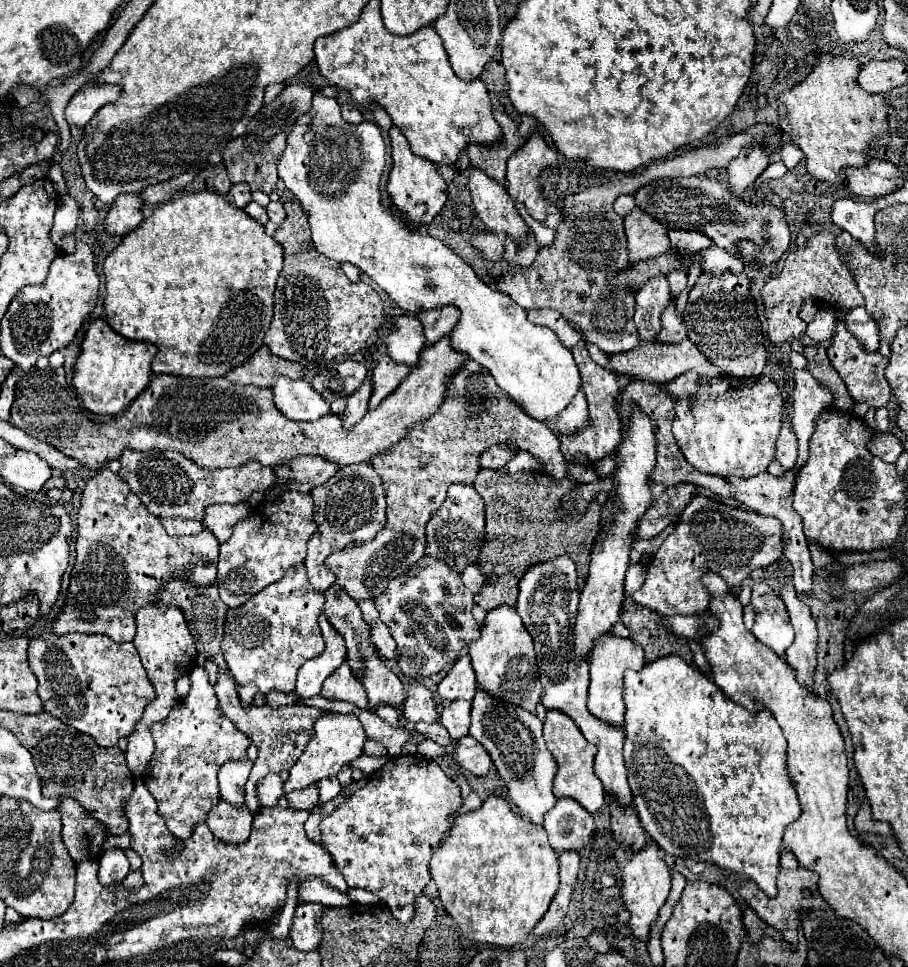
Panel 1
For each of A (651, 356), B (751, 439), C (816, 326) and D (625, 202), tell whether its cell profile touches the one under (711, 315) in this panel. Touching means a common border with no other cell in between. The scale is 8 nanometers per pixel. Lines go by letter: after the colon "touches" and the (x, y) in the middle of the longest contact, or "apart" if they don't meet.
A: touches (705, 356)
B: touches (742, 376)
C: apart
D: apart

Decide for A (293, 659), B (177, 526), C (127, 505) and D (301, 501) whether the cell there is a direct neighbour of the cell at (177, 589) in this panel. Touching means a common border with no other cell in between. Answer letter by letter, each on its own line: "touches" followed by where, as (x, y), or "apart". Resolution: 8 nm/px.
A: touches (221, 640)
B: apart
C: touches (182, 578)
D: touches (220, 597)

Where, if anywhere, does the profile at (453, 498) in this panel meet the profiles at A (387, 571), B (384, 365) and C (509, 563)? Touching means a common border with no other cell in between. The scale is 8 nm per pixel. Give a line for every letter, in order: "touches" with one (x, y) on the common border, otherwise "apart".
A: touches (442, 503)
B: apart
C: touches (484, 520)

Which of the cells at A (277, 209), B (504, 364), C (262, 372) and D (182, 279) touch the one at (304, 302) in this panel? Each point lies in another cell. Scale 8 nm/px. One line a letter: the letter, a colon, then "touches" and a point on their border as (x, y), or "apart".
A: touches (284, 214)
B: touches (310, 234)
C: touches (283, 357)
D: touches (275, 286)

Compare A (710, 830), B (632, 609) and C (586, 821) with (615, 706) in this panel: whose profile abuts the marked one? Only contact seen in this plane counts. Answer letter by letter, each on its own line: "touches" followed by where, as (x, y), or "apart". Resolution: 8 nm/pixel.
A: touches (623, 689)
B: touches (641, 647)
C: apart

